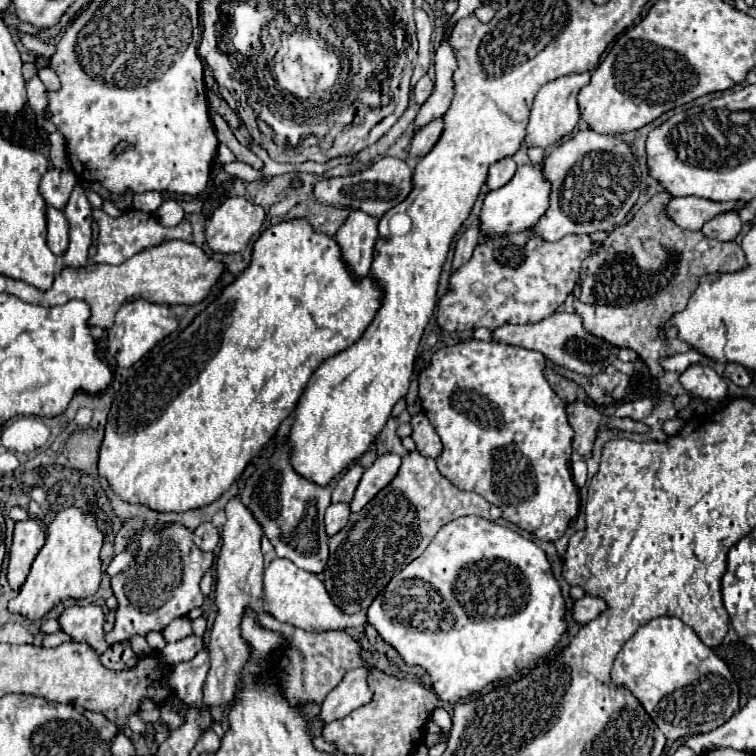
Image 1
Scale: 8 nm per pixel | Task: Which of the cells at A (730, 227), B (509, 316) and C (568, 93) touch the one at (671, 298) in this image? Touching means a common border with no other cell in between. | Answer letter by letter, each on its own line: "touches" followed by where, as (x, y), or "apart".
A: touches (714, 238)
B: touches (582, 265)
C: apart

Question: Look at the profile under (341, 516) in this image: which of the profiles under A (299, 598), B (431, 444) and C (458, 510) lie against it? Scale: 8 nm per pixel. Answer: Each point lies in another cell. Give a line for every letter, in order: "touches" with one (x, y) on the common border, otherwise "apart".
A: apart
B: apart
C: touches (343, 526)

